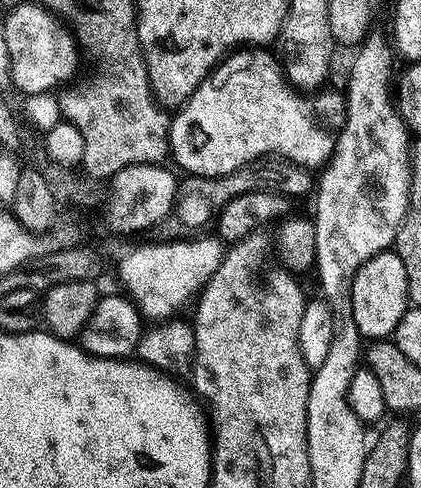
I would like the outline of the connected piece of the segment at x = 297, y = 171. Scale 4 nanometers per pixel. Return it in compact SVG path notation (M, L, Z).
M268 156L247 162L228 174L216 178L206 178L192 174L184 177L179 183L179 191L175 194L173 208L157 227L158 233L167 240L187 240L198 235L202 226L207 226L218 219L219 214L237 196L245 196L245 192L277 192L286 198L298 200L302 194L310 195L313 190L313 174L306 166L290 162L288 158Z

